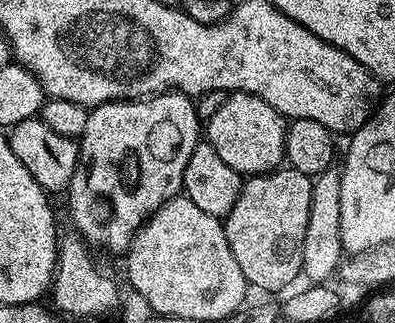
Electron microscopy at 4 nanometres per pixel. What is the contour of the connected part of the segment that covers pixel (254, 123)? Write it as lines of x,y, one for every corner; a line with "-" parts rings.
241,92
227,93
224,104
216,111
216,116
208,119
204,126
204,138
216,148
220,160
228,164
237,174
253,176
269,174
283,165
286,156
287,119
282,117
272,104
260,100
255,94

